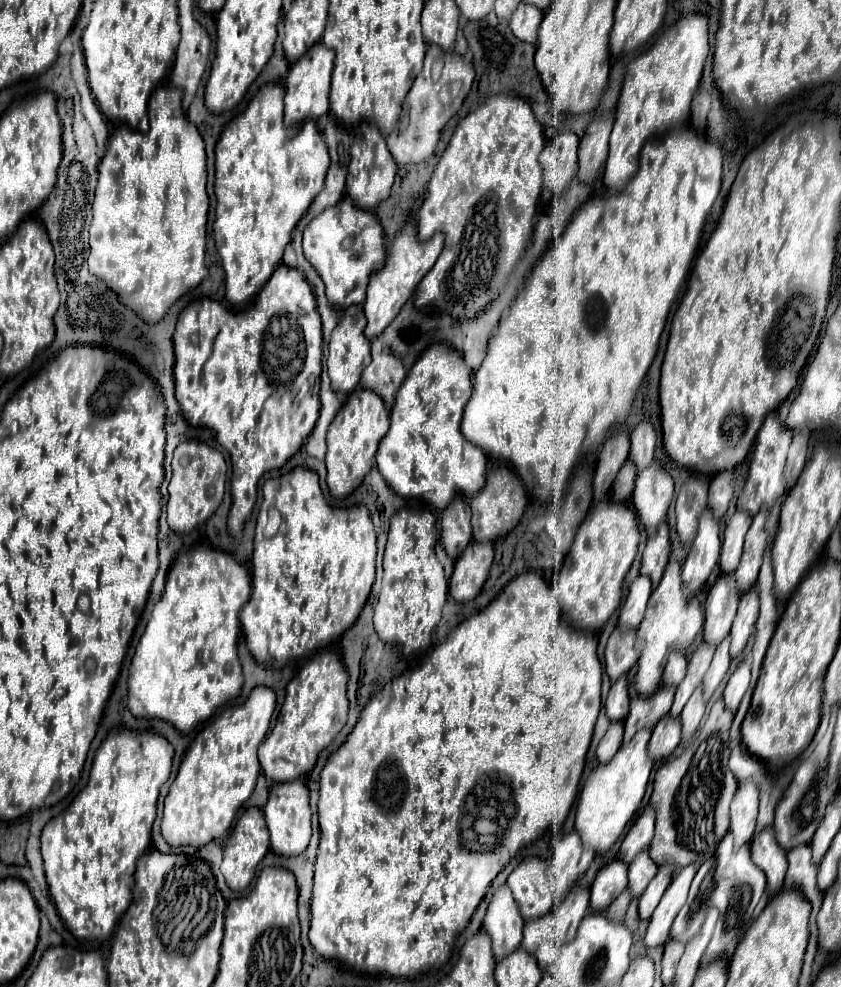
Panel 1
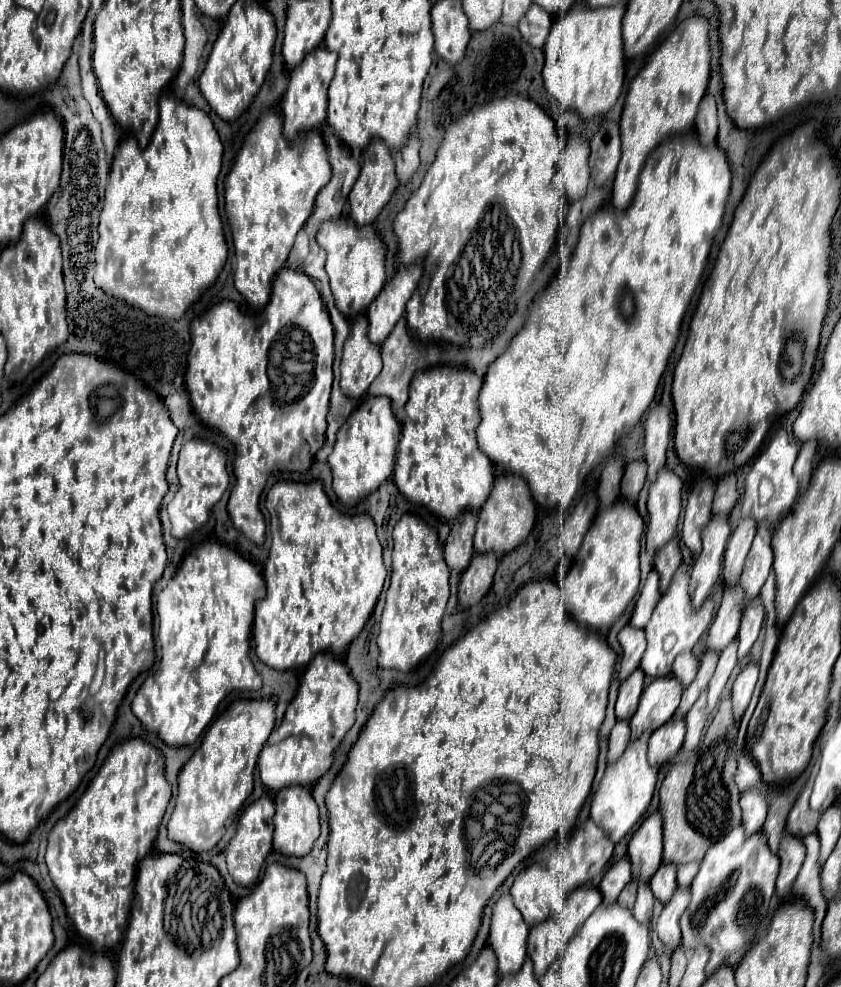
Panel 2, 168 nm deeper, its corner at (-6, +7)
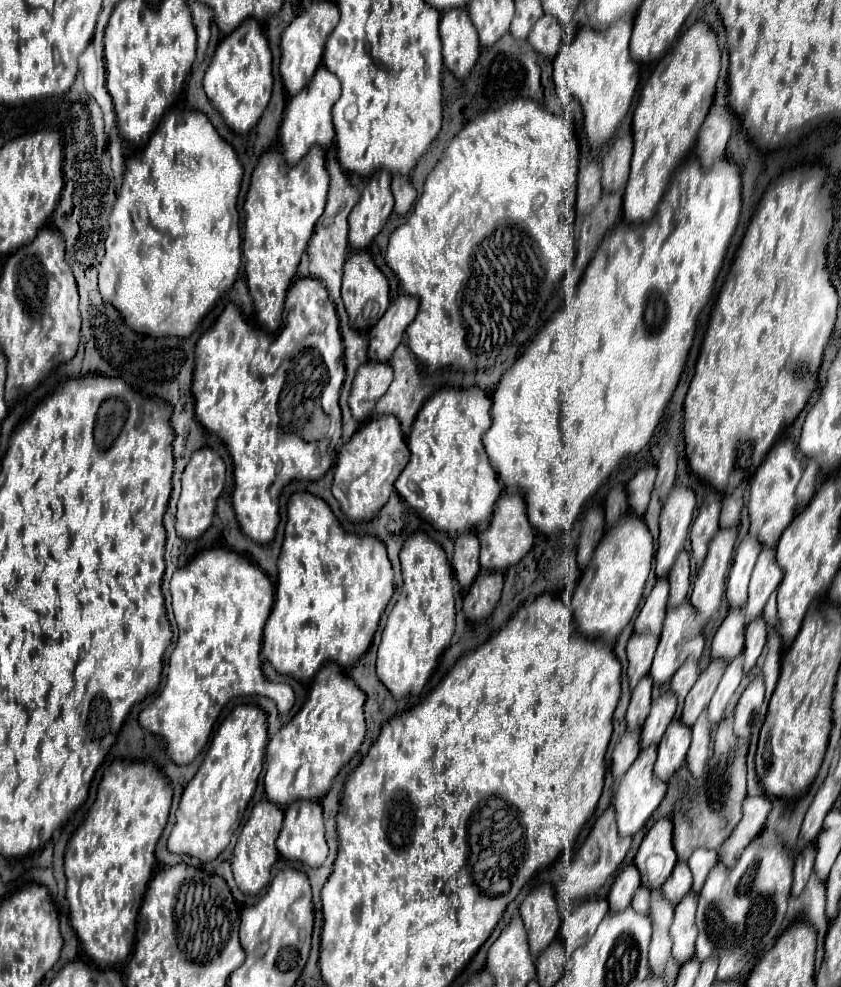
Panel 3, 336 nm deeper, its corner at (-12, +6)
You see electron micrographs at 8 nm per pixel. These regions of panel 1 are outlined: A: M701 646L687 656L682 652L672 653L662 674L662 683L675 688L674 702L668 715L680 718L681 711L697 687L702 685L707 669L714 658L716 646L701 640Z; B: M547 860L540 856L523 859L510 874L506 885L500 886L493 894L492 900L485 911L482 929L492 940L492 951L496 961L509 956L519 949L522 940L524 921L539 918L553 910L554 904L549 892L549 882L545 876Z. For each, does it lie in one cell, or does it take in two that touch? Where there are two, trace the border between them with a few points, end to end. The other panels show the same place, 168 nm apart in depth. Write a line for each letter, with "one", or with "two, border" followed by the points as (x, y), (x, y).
A: two, border (688, 656), (685, 675), (676, 688)
B: two, border (506, 884), (515, 903), (523, 921)

